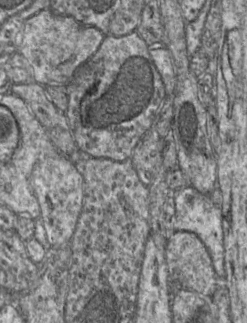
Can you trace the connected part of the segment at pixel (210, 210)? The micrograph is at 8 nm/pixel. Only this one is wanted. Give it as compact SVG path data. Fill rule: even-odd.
M192 186L183 187L175 191L171 191L171 193L175 203L174 229L176 231L191 232L198 236L210 254L216 275L223 281L225 277L225 268L221 207L211 200L209 194L202 194Z

